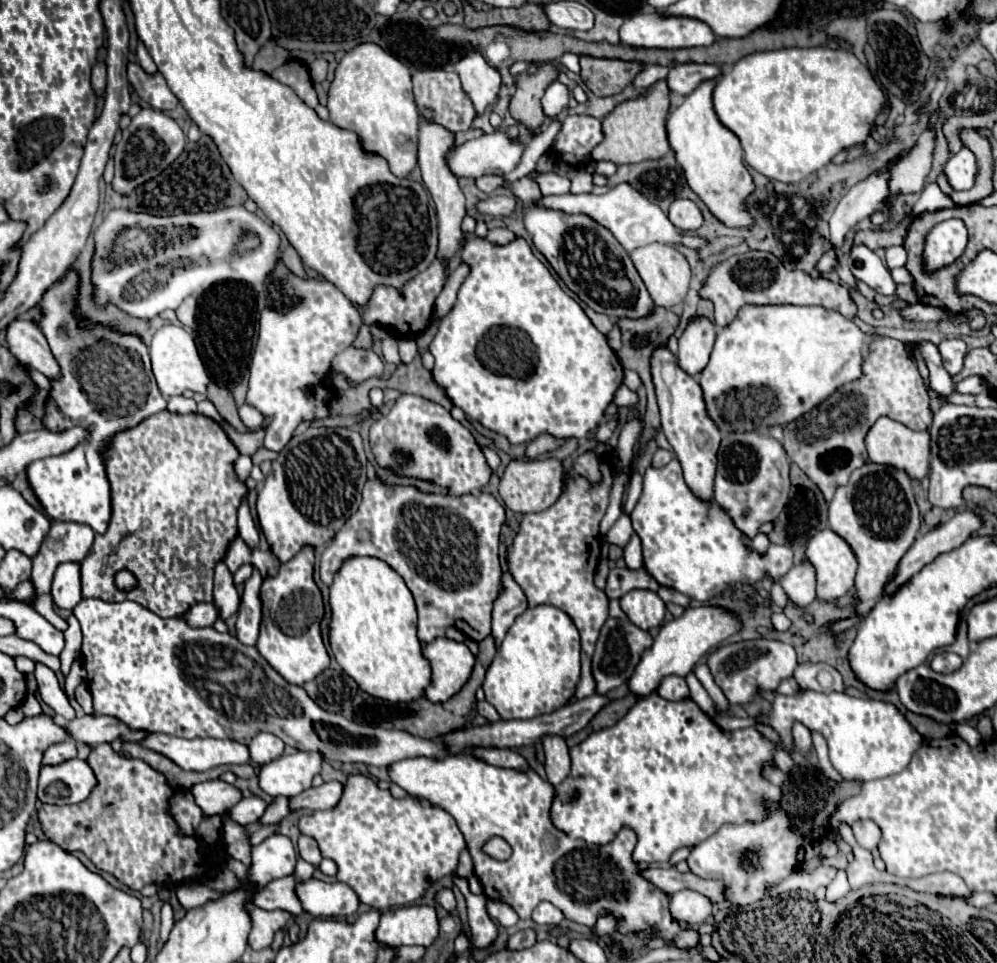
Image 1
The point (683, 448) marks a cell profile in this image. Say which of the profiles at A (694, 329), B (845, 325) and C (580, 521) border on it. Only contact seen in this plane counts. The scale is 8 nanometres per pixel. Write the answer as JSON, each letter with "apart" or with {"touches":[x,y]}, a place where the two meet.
{"A":{"touches":[683,368]},"B":{"touches":[704,406]},"C":"apart"}

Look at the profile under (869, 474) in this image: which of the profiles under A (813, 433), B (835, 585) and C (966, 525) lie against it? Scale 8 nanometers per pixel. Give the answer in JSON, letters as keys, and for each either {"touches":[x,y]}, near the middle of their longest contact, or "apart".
{"A":{"touches":[847,481]},"B":{"touches":[852,554]},"C":{"touches":[899,563]}}

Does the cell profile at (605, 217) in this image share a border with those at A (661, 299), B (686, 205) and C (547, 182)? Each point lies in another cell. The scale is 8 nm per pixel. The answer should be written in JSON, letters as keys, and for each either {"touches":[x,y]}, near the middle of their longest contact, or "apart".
{"A":{"touches":[653,242]},"B":{"touches":[673,223]},"C":{"touches":[555,194]}}

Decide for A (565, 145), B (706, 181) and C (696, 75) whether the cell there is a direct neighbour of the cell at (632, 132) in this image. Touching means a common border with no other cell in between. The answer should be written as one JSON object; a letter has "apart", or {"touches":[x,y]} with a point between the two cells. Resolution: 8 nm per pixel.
{"A":{"touches":[599,141]},"B":{"touches":[666,130]},"C":{"touches":[667,86]}}

